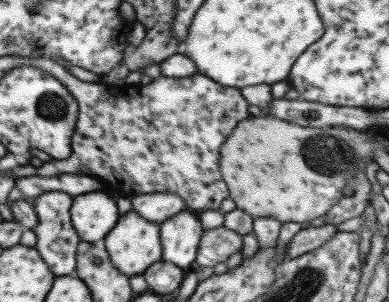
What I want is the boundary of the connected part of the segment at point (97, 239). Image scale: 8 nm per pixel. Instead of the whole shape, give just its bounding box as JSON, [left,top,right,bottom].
[71,191,119,243]

